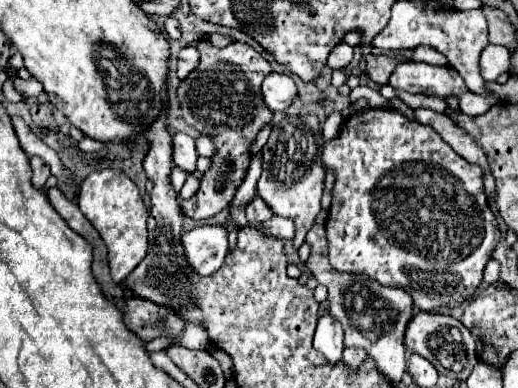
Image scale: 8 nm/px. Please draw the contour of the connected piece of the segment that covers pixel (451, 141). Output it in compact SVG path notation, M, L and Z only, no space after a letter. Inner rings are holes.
M417 108L417 110L413 110L413 114L415 114L415 120L419 120L421 124L433 126L433 128L441 134L441 138L443 138L457 154L461 154L467 162L477 164L483 172L491 172L491 170L489 170L489 160L485 160L485 156L483 156L483 152L477 148L477 144L473 144L473 140L471 140L459 126L455 126L449 116L437 114L437 112L427 110L427 108Z

